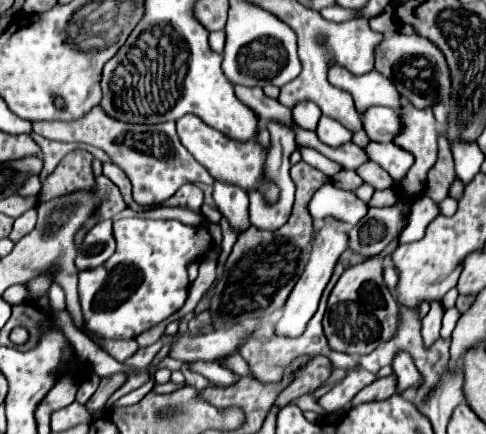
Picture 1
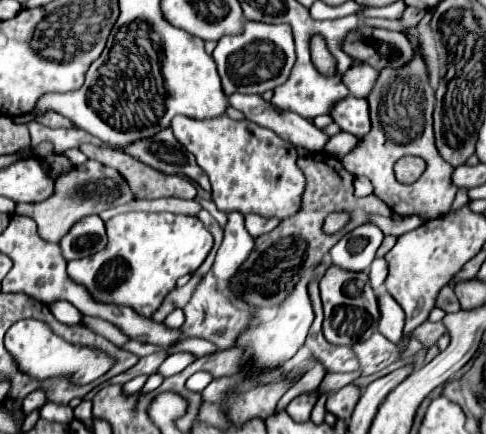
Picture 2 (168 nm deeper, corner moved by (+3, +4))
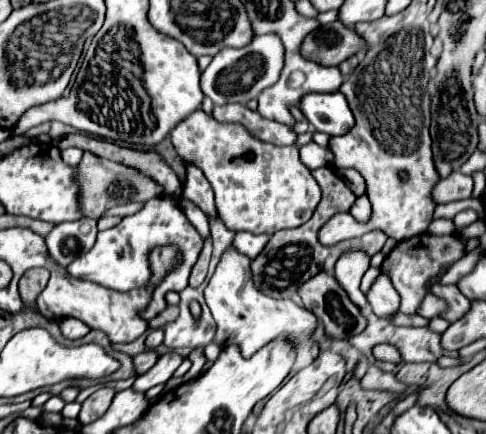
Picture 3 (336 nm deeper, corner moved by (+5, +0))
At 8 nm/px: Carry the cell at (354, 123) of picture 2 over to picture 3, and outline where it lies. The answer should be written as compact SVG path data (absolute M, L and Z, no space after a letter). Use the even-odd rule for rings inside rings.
M339 92L307 94L303 96L299 110L317 132L325 132L329 136L347 134L355 124L347 100Z

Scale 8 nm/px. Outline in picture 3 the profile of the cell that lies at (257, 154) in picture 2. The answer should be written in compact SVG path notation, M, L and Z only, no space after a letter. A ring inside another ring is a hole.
M203 110L193 112L185 120L181 120L171 130L171 142L177 150L177 154L189 162L201 168L213 186L215 192L215 204L219 210L219 218L223 224L233 232L251 232L251 234L275 234L277 230L285 228L297 228L305 224L319 200L321 200L321 188L311 176L311 170L299 160L297 146L275 146L261 140L255 140L241 124L221 124L213 116L205 114Z

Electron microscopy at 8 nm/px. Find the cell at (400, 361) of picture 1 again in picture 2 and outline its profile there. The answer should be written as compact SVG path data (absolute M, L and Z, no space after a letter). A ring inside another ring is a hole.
M383 294L379 296L379 308L381 308L379 332L393 344L401 344L403 322L405 322L405 314L401 312L401 306L397 306L397 302L389 294Z

